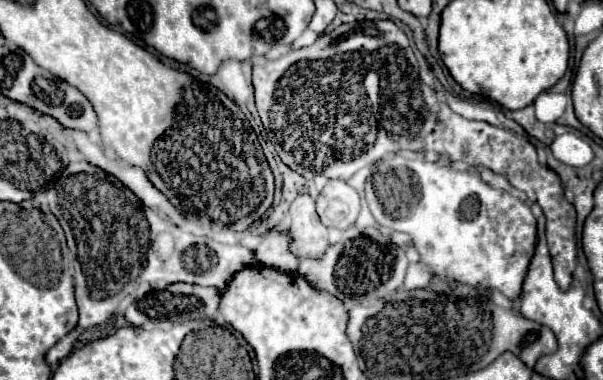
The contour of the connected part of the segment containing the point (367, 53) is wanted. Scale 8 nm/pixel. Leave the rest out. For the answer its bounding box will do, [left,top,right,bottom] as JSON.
[253,20,577,290]

